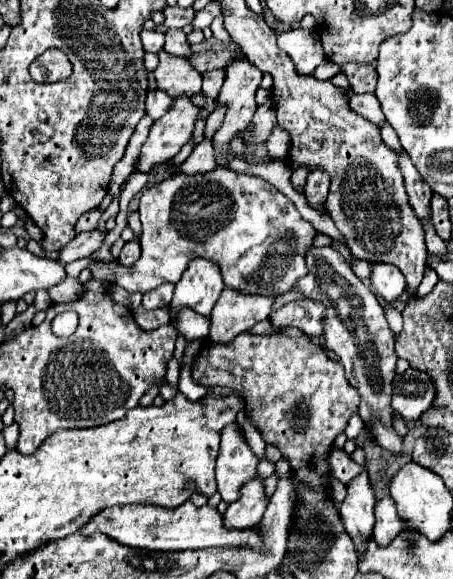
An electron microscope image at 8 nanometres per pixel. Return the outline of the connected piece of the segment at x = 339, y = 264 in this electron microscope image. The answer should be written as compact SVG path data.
M309 246L307 254L305 254L305 262L307 262L307 276L299 278L295 284L295 290L299 290L305 298L321 302L325 306L325 316L323 316L323 336L325 336L325 346L331 348L337 356L339 362L345 368L345 376L351 382L351 386L355 386L361 394L361 404L359 404L359 416L363 418L363 422L367 422L371 426L371 432L375 434L375 440L385 448L391 450L395 454L401 454L401 436L395 434L393 426L391 426L391 418L393 418L393 408L391 408L391 382L395 376L395 364L397 364L397 356L393 350L395 344L395 334L391 332L383 308L379 304L379 300L375 298L375 294L353 274L353 270L347 266L345 258L335 252L329 246Z

